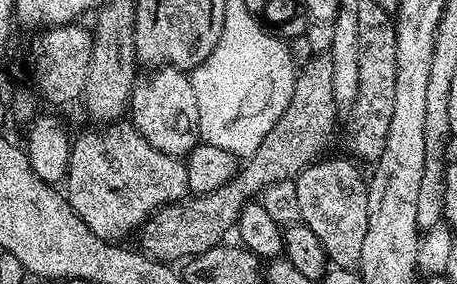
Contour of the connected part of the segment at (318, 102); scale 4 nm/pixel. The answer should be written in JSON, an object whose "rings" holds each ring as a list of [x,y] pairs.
{"rings":[[[316,53],[308,56],[308,58],[304,65],[298,66],[293,83],[293,95],[289,99],[281,119],[277,119],[277,123],[273,123],[269,135],[265,135],[265,139],[261,139],[261,147],[257,147],[257,151],[253,151],[242,162],[236,177],[229,179],[229,183],[225,183],[225,187],[217,187],[217,191],[202,195],[191,195],[184,200],[173,201],[161,209],[156,209],[143,222],[141,234],[143,233],[144,246],[142,245],[142,248],[150,256],[164,263],[179,263],[184,259],[194,259],[200,253],[209,251],[214,245],[220,244],[226,238],[223,236],[230,229],[232,232],[236,228],[239,214],[245,206],[245,199],[258,198],[263,190],[268,189],[273,183],[281,183],[298,177],[308,165],[312,164],[322,154],[319,152],[330,143],[331,136],[335,133],[337,102],[333,91],[333,59],[330,53]]]}

